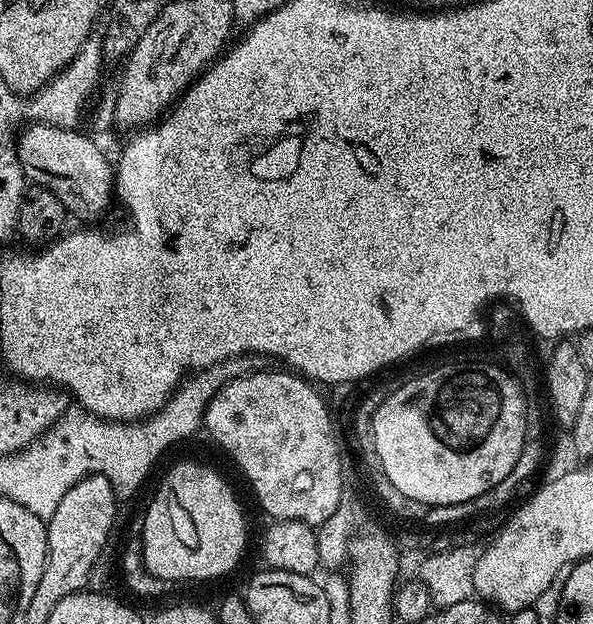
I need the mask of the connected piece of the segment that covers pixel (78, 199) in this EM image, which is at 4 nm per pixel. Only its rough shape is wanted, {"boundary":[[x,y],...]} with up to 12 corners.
{"boundary":[[29,124],[26,175],[70,215],[97,218],[115,170],[80,129]]}

